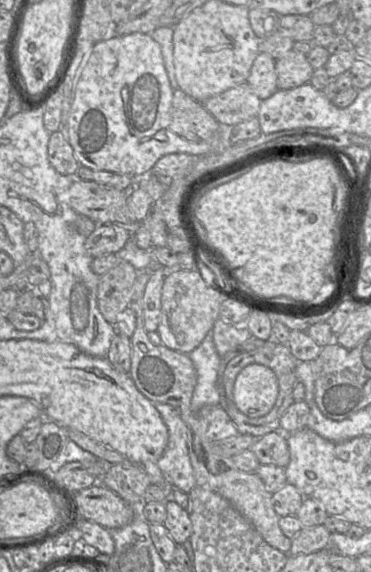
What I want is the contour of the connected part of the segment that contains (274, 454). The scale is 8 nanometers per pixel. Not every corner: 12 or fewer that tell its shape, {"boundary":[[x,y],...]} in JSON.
{"boundary":[[271,432],[250,448],[261,465],[285,468],[287,434]]}

